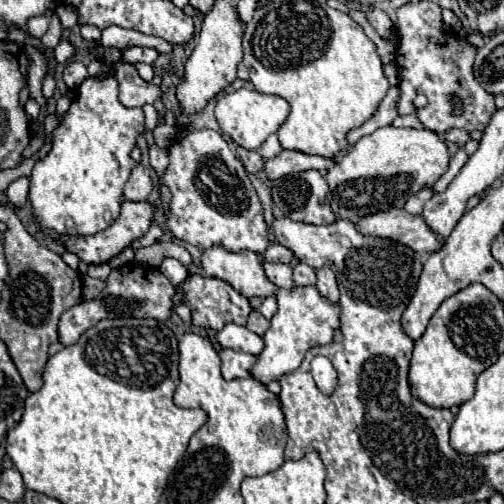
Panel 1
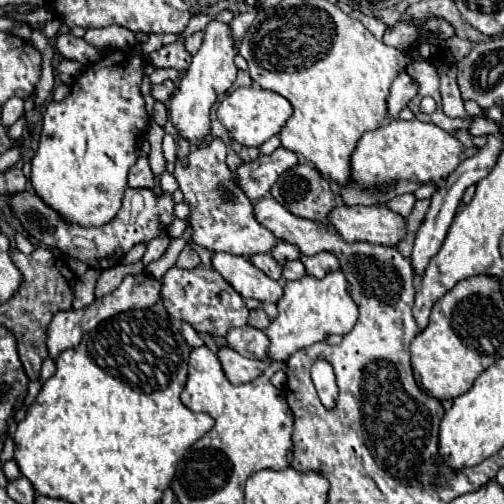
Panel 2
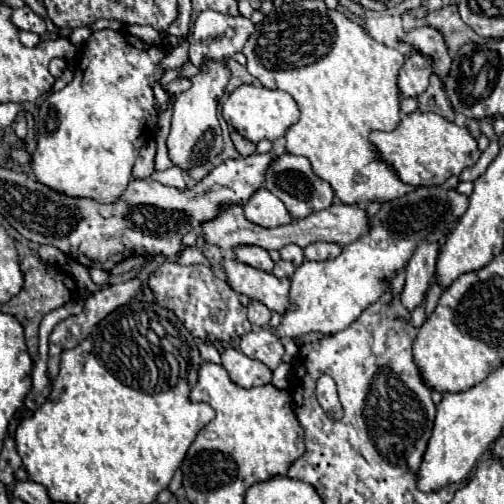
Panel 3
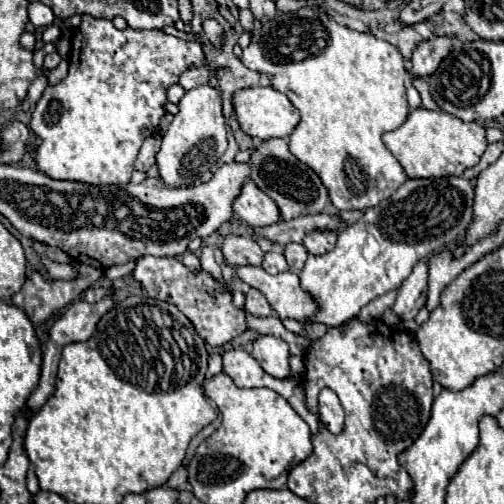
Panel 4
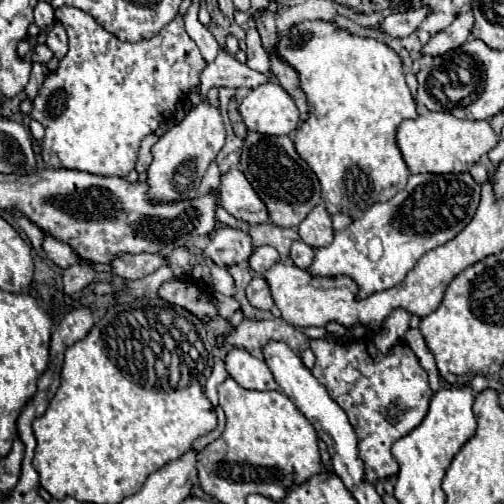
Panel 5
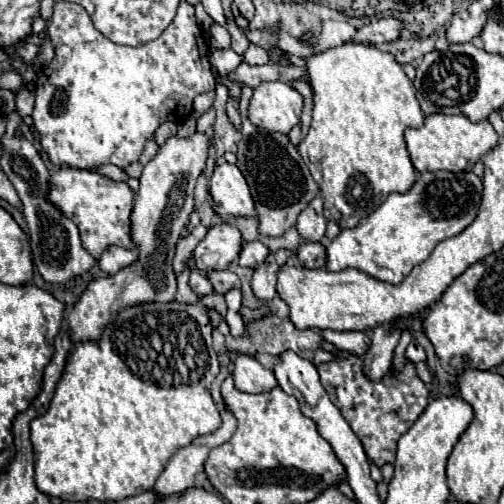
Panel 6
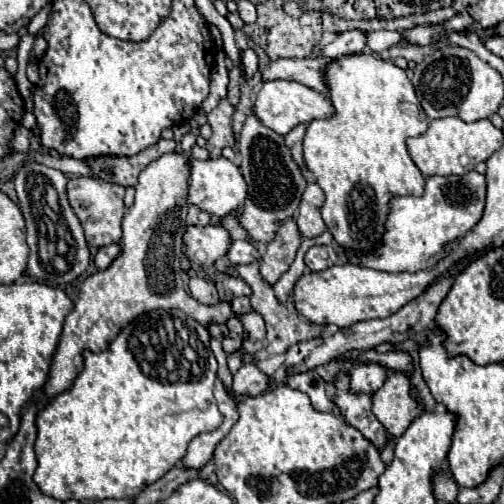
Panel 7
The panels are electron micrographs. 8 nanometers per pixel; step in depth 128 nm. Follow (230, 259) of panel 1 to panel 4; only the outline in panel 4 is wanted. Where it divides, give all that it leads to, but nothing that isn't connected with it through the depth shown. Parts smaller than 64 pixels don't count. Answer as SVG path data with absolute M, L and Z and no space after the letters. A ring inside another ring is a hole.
M238 266L234 270L242 282L260 290L266 296L268 304L272 306L272 310L276 310L280 318L294 318L306 324L308 316L316 312L316 306L300 288L298 276L294 272L282 272L272 276L264 268L256 266Z

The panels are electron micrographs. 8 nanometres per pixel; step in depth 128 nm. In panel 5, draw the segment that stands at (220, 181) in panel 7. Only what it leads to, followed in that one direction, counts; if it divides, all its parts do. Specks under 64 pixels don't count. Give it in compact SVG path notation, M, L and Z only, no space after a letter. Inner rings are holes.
M230 170L222 176L220 184L220 204L232 216L248 222L250 226L264 224L270 220L266 204L248 184L246 176L240 170Z

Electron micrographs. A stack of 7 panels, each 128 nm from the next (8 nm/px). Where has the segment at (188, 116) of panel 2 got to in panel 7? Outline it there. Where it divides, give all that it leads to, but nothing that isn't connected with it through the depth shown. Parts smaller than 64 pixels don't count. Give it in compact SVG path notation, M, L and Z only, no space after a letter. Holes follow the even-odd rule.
M168 152L158 160L150 162L138 178L134 204L128 208L122 220L122 252L120 256L102 272L88 276L82 282L78 302L66 316L64 330L52 360L50 378L44 386L42 402L48 404L50 398L64 392L68 384L76 378L82 364L82 350L102 352L112 342L112 336L132 322L138 314L162 308L162 310L184 310L188 316L196 318L200 324L224 324L232 316L230 304L204 306L184 292L180 254L182 254L182 234L186 232L188 214L188 184L190 184L190 162L192 154Z

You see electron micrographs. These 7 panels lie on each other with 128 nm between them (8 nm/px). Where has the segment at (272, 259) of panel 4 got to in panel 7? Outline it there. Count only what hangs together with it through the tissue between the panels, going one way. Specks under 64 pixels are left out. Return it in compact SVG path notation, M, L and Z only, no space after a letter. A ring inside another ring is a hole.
M232 242L226 256L236 266L238 264L252 264L252 262L260 260L260 250L252 242Z

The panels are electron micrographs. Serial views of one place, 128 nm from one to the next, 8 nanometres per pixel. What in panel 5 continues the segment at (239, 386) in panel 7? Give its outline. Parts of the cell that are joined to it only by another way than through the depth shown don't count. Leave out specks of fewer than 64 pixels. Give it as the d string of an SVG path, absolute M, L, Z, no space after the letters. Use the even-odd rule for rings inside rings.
M232 348L226 358L228 374L246 390L278 390L268 366L264 360L254 358L244 348Z

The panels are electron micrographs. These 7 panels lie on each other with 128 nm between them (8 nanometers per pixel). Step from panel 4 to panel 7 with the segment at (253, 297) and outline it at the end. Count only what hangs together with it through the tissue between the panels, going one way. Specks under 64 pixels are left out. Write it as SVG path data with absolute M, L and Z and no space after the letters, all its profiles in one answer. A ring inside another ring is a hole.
M294 218L280 228L276 238L266 246L266 252L260 260L260 274L266 284L274 284L294 262L296 250L300 246L300 232Z

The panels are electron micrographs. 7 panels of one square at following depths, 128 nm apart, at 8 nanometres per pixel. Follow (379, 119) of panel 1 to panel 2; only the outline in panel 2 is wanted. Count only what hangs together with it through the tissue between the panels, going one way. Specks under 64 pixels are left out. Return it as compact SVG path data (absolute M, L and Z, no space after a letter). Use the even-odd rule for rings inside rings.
M406 72L398 74L398 78L394 80L390 88L390 96L388 96L388 118L396 118L400 110L406 108L406 104L416 96L416 92L418 88L412 82L412 78Z

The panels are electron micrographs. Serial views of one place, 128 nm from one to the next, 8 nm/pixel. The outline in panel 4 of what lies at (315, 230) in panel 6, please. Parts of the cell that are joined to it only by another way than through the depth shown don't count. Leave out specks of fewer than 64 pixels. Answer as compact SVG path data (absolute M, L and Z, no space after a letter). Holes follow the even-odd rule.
M310 232L304 238L302 244L306 246L306 250L310 254L322 256L322 254L334 250L334 246L336 246L336 232Z

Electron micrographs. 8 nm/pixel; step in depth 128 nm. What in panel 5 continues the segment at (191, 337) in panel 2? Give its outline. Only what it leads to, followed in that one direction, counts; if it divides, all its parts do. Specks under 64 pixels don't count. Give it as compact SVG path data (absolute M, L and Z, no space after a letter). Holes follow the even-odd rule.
M216 362L216 364L214 364L214 368L212 368L210 378L206 380L206 396L208 396L208 400L210 400L214 406L218 406L216 386L218 386L218 384L222 384L222 382L226 380L226 376L228 376L228 372L226 372L226 368L224 368L224 362Z

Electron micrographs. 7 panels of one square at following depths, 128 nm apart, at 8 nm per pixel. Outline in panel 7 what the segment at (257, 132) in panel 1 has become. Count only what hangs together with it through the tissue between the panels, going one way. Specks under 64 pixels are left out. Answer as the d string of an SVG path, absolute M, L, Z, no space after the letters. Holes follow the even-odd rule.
M272 80L272 82L262 84L262 90L258 92L258 98L254 104L254 114L264 126L286 136L298 124L306 124L306 122L316 120L316 118L332 116L332 104L328 104L326 96L314 92L308 86L288 82L288 80Z

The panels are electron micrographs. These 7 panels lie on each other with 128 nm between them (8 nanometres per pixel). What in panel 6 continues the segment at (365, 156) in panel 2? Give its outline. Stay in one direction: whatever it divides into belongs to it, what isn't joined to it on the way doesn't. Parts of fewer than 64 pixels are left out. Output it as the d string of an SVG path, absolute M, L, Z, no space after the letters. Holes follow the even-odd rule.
M428 114L424 126L406 128L404 132L410 160L418 172L464 172L472 170L482 154L492 150L498 144L498 134L488 120L470 122L466 116L446 116L446 114Z

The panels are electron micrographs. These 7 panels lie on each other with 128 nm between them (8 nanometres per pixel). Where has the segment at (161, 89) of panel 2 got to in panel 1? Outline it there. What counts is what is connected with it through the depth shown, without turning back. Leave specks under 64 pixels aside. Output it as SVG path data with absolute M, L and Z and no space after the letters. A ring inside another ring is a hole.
M118 62L114 66L114 78L118 80L120 102L126 108L142 108L144 104L152 104L156 98L160 98L160 88L152 82L144 82L136 68L128 62Z

